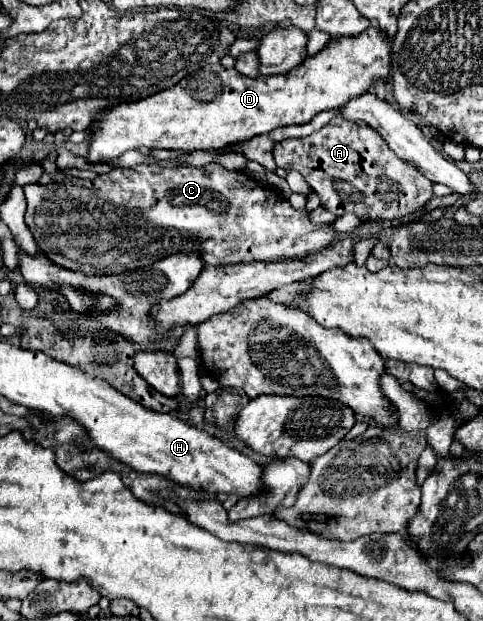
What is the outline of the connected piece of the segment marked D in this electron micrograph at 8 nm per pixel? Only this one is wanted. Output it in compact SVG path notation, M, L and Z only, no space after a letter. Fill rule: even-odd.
M369 28L369 30L363 30L361 34L357 36L333 36L333 40L321 50L317 52L315 56L307 56L305 60L293 70L289 71L289 74L279 74L279 76L259 76L259 78L245 78L243 74L237 74L233 68L223 68L223 66L205 66L201 68L197 74L189 76L189 78L183 78L177 86L169 88L169 90L163 90L161 94L153 94L153 98L143 98L141 102L125 102L125 106L113 106L113 110L109 110L109 114L101 114L101 118L95 120L95 132L91 136L91 148L89 148L89 160L91 162L97 162L101 158L109 160L109 158L117 158L121 156L125 150L137 150L137 148L163 148L163 150L183 150L183 152L193 152L193 150L219 150L219 148L225 148L229 144L237 144L237 142L245 142L245 140L251 140L253 136L259 136L259 134L267 134L275 128L281 128L281 126L295 126L295 124L307 124L311 122L319 112L323 110L333 110L333 108L341 108L345 106L349 100L369 92L369 88L377 82L377 80L383 80L387 82L389 78L389 68L391 68L391 38L383 32L383 30L377 30L377 28Z

